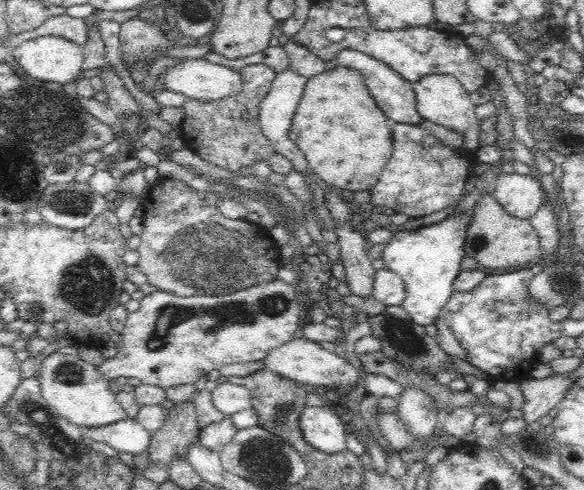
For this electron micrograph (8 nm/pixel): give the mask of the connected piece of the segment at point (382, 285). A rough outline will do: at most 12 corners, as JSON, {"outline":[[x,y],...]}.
{"outline":[[387,267],[376,270],[371,295],[400,306],[404,282]]}

